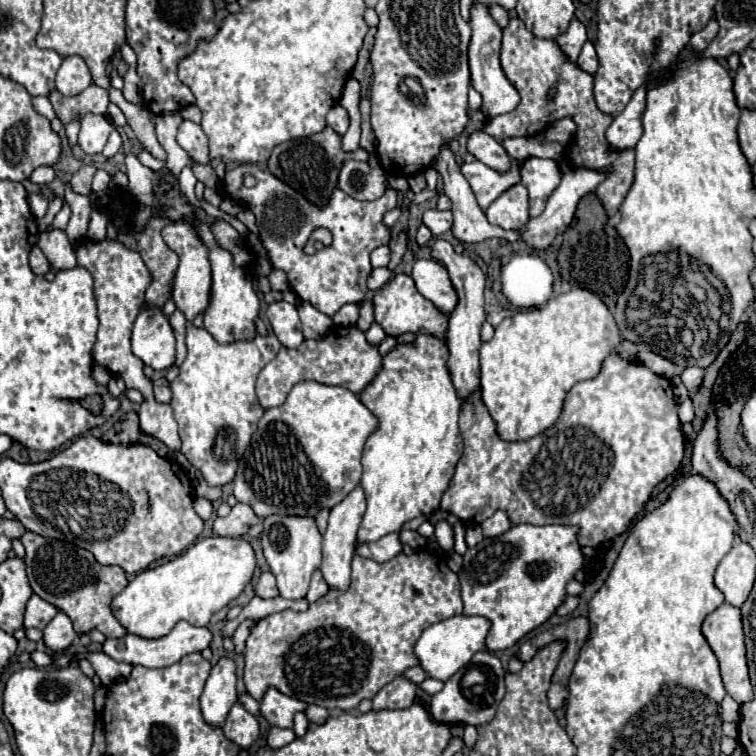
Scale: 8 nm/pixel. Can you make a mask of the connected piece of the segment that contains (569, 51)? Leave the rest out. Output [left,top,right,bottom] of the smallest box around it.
[556,19,586,63]

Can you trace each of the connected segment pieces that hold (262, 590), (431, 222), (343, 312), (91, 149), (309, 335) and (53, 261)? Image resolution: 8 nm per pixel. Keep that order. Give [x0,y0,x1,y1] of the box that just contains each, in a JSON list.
[[256,571,278,597],[422,209,452,237],[332,305,358,327],[78,115,114,155],[298,303,332,339],[36,229,76,271]]

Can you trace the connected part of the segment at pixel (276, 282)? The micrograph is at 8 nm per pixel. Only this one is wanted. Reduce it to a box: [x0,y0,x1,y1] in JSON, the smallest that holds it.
[268,269,288,291]

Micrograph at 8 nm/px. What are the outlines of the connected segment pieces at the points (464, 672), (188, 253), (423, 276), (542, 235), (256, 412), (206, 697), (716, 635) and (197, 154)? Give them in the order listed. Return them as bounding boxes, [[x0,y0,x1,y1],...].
[[430,651,506,725],[162,223,210,319],[412,259,456,313],[522,167,606,249],[170,327,280,485],[200,657,238,725],[702,603,752,703],[176,121,210,165]]

